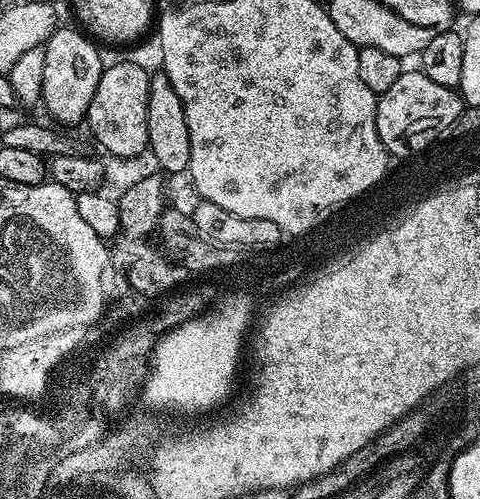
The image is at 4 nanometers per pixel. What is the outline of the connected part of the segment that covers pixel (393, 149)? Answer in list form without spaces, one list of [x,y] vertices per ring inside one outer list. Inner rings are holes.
[[[403,71],[399,75],[399,79],[395,79],[395,83],[391,83],[391,87],[387,87],[387,91],[383,91],[378,96],[375,127],[379,131],[379,139],[385,150],[399,157],[402,154],[419,152],[430,137],[434,137],[434,139],[441,137],[445,125],[455,122],[462,108],[462,96],[457,89],[448,89],[443,87],[443,83],[434,83],[420,71],[414,71],[414,73]]]

